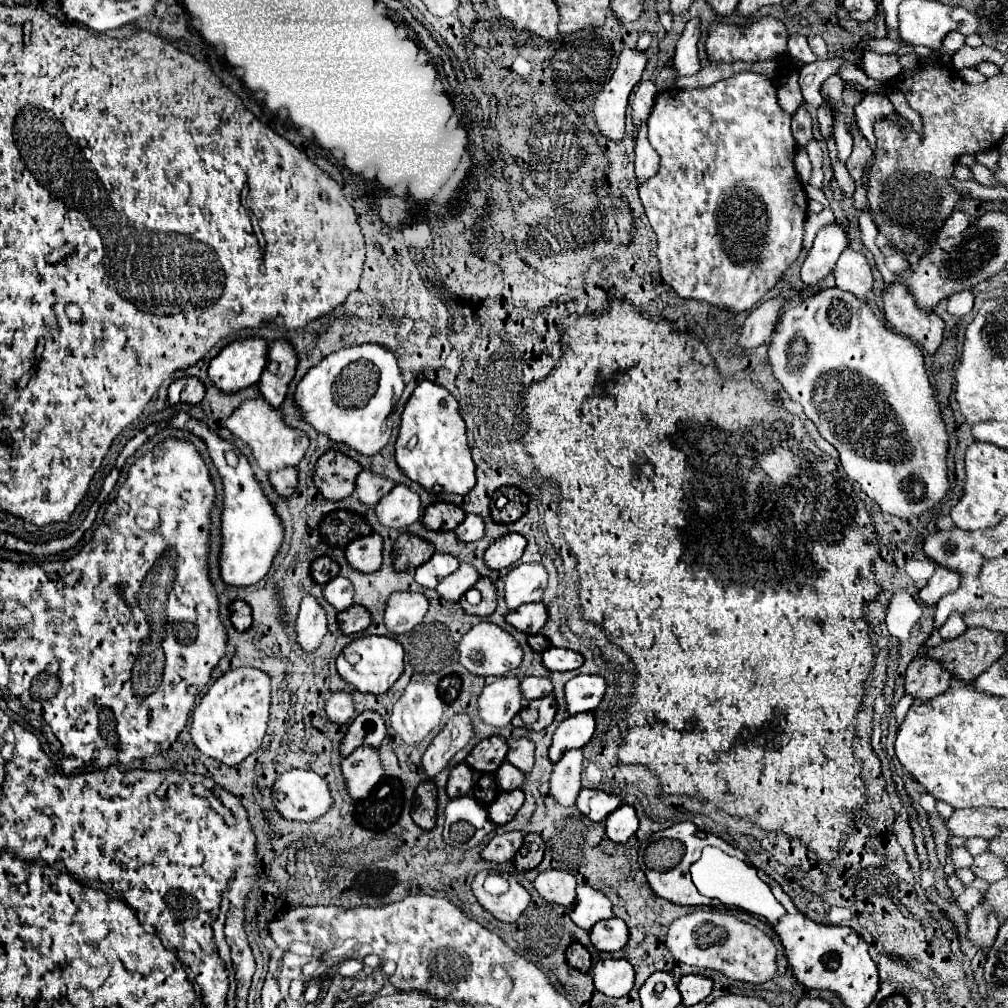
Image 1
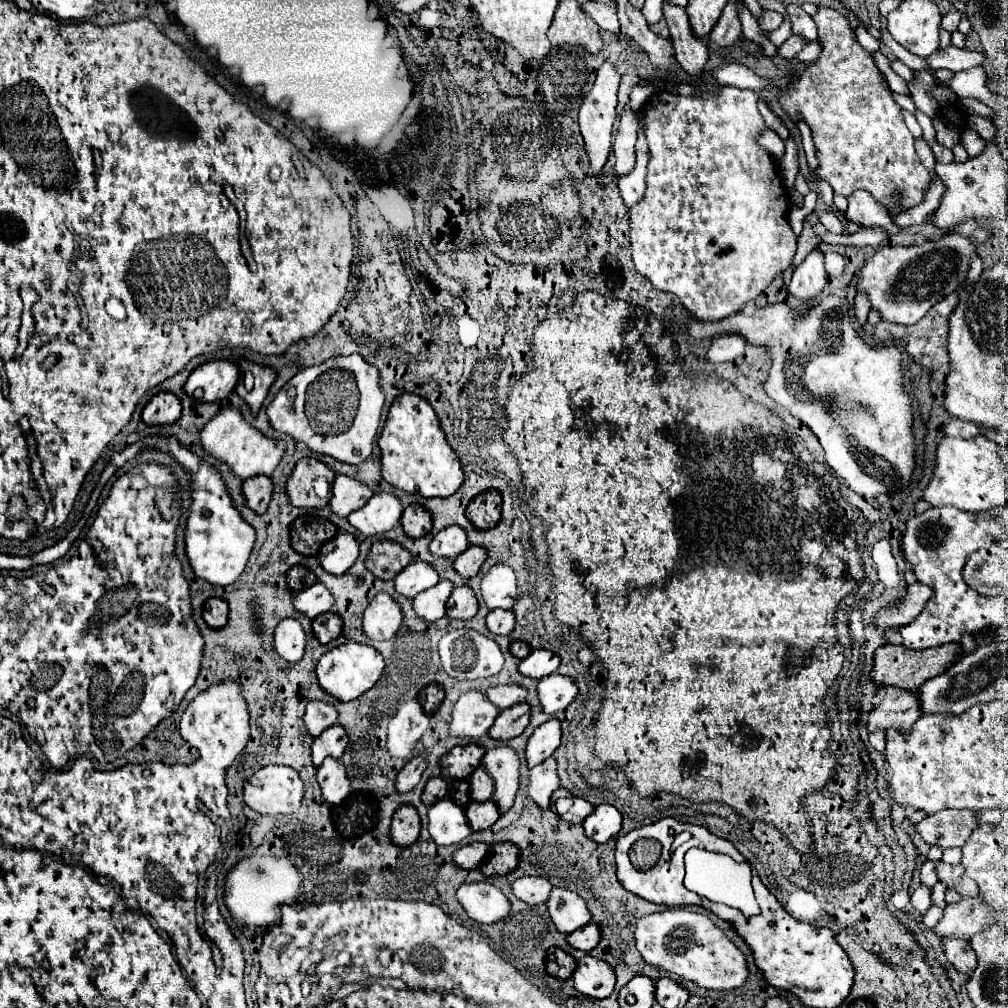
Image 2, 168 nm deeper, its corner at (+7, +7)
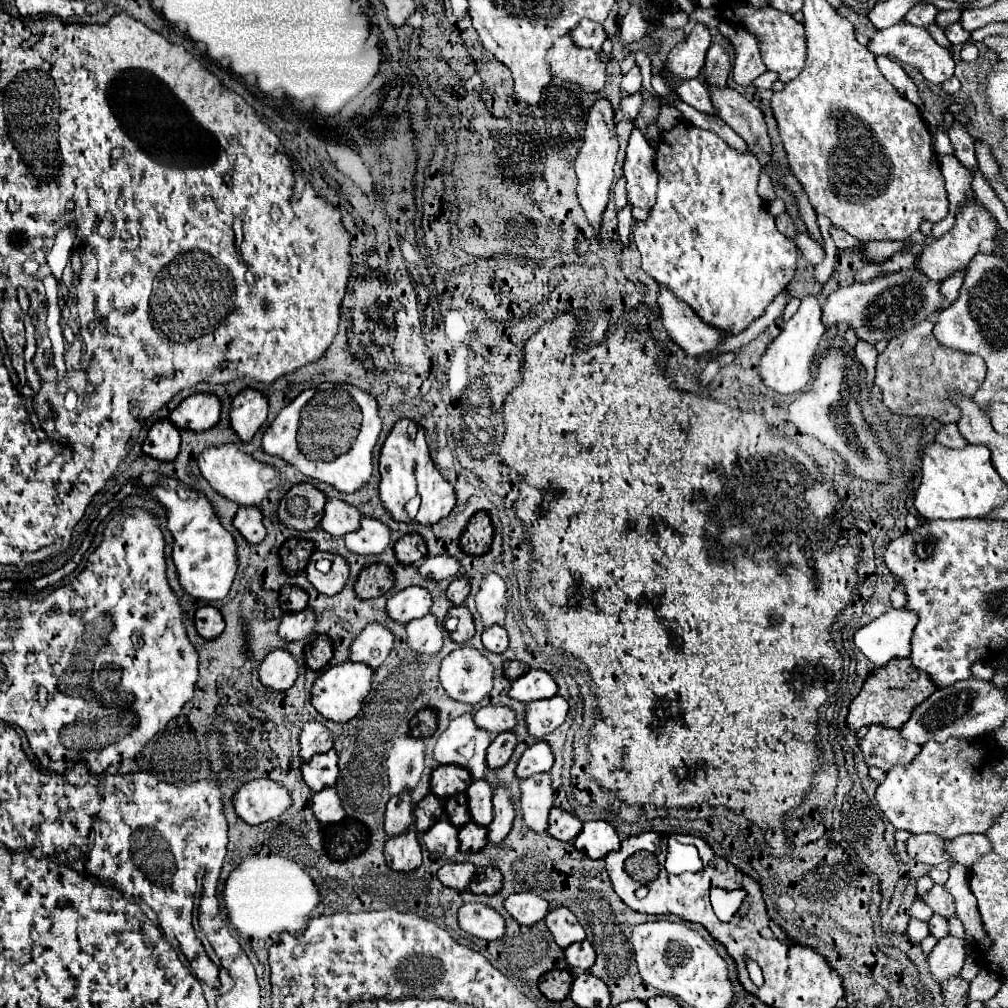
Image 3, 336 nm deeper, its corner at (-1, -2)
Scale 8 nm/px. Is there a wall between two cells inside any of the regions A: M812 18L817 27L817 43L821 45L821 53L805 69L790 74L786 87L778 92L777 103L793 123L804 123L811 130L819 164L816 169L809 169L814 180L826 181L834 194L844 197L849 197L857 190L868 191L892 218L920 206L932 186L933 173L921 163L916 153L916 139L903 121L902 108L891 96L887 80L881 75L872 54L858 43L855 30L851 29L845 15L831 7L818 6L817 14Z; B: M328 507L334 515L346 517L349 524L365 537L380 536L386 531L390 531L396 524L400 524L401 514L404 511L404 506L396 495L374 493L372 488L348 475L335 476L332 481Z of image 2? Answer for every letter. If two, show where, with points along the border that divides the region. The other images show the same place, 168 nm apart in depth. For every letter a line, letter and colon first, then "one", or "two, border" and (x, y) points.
A: one
B: two, border (374, 493), (362, 506), (353, 510), (347, 517)

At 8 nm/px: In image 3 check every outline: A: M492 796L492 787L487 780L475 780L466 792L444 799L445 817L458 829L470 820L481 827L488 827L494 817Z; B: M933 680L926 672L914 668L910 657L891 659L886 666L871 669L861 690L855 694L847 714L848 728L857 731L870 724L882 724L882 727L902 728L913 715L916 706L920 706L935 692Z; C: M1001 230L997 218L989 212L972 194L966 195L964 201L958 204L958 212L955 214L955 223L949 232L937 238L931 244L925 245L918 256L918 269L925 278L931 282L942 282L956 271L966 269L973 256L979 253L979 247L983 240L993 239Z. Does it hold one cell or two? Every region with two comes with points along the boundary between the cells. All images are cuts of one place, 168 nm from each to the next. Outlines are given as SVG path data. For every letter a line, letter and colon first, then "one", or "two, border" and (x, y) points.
A: two, border (466, 792), (468, 814), (471, 819)
B: one
C: one

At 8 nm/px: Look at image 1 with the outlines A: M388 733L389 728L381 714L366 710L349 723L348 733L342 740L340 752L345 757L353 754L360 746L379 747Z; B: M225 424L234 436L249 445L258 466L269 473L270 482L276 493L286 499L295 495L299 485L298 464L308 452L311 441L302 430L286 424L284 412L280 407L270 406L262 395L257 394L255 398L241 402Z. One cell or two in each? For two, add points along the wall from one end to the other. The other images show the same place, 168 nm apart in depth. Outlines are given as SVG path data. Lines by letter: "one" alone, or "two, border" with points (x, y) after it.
A: one
B: two, border (297, 467), (286, 466), (268, 472)

